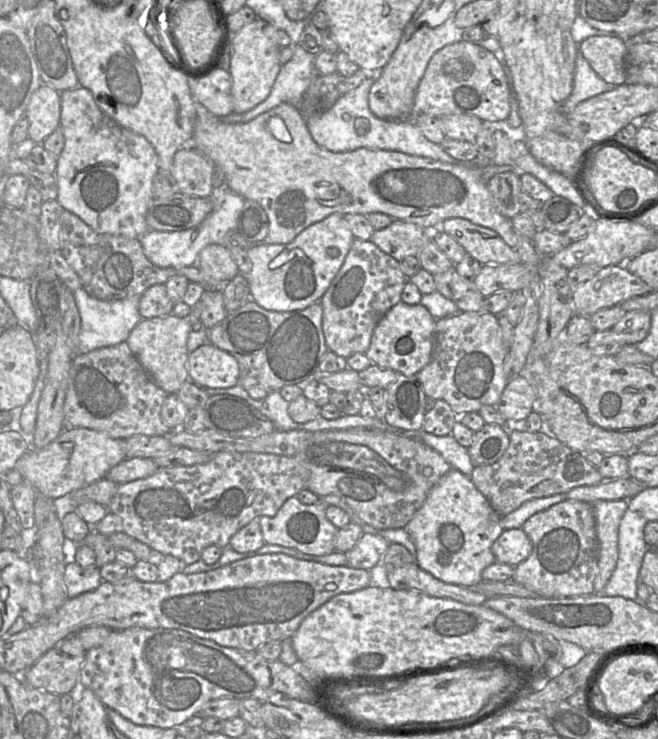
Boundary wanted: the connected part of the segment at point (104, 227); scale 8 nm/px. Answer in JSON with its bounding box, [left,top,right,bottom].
[54,85,159,238]

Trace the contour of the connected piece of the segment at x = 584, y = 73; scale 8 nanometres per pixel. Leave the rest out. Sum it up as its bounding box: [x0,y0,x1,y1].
[563,51,614,114]

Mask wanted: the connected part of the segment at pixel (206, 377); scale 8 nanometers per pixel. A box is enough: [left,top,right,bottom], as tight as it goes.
[189,343,239,388]

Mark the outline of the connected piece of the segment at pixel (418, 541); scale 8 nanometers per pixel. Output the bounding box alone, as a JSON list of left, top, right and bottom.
[404,468,503,588]

